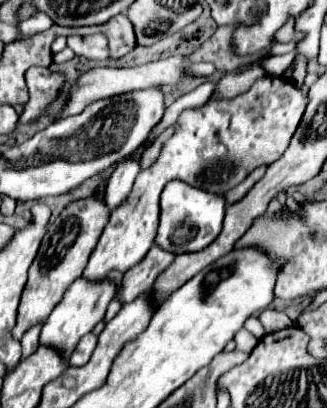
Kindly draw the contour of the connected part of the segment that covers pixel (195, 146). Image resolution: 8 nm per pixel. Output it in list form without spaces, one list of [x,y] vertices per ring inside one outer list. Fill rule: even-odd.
[[[267,75],[233,99],[209,99],[203,107],[185,109],[179,115],[175,135],[163,145],[159,159],[137,175],[131,197],[111,213],[81,279],[99,283],[111,271],[127,273],[145,259],[155,243],[161,213],[159,195],[167,181],[183,179],[211,193],[227,193],[255,167],[277,161],[289,147],[305,105],[307,97],[291,81]]]

